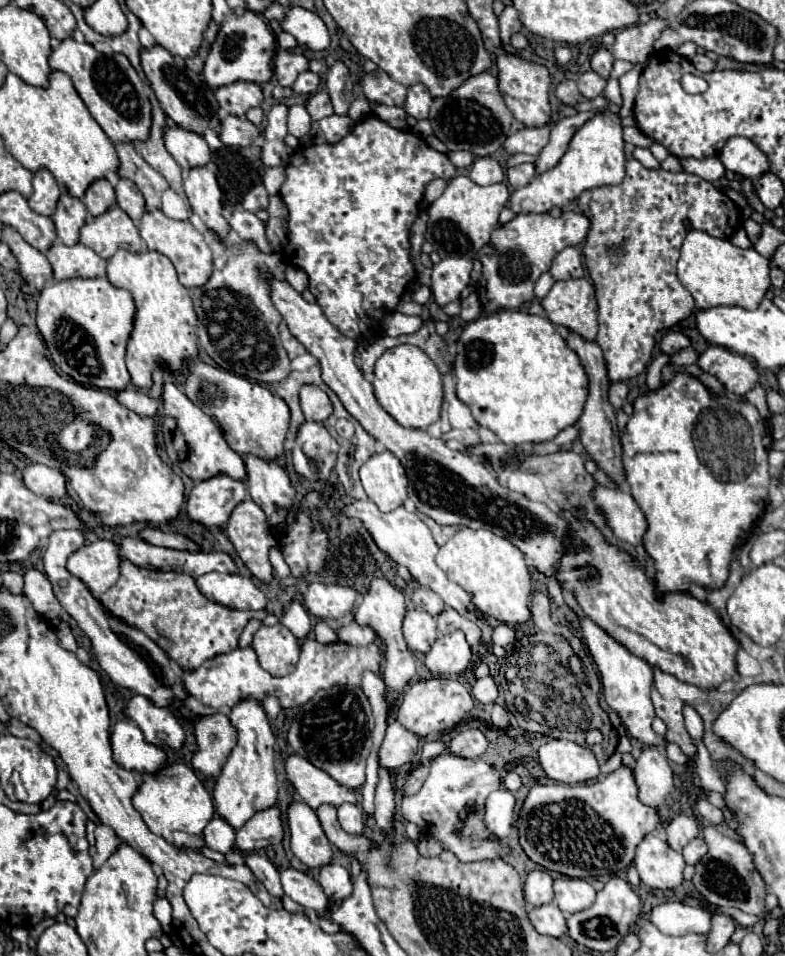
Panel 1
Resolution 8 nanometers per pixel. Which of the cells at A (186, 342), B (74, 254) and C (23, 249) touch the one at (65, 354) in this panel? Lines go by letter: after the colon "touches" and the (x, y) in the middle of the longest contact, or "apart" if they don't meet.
A: touches (132, 323)
B: touches (78, 276)
C: touches (44, 285)

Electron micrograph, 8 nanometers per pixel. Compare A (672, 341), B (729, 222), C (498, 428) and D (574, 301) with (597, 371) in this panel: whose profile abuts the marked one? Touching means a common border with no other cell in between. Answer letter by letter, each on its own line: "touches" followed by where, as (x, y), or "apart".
A: apart
B: touches (604, 360)
C: touches (584, 372)
D: touches (582, 337)

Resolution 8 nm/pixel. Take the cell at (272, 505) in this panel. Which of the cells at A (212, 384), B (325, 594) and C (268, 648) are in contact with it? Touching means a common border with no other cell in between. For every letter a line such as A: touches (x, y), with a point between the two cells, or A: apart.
A: touches (260, 456)
B: apart
C: apart

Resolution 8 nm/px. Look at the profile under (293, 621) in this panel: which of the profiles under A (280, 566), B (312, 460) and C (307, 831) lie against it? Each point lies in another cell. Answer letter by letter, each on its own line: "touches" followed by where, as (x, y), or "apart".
A: apart
B: apart
C: apart

